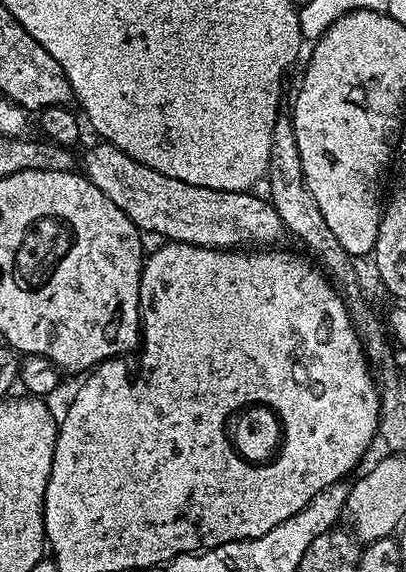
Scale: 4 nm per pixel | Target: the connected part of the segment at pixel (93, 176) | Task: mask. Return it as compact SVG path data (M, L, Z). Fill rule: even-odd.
M96 142L96 147L91 147L81 155L81 171L87 176L129 221L133 221L140 232L156 231L164 235L164 240L172 243L188 243L194 247L212 247L218 251L228 249L243 249L248 245L271 245L274 239L285 235L285 228L277 209L266 198L258 199L251 191L218 191L205 189L197 185L189 185L185 181L177 181L177 177L165 177L165 173L157 173L157 169L149 169L141 165L133 157L129 157L121 149L111 143Z

